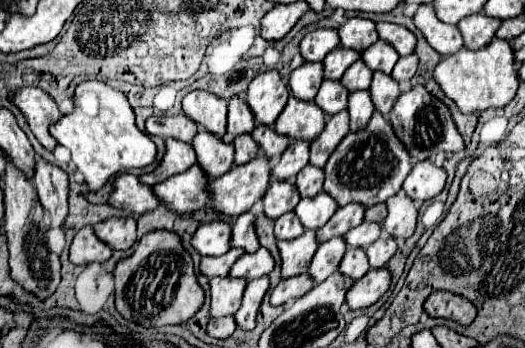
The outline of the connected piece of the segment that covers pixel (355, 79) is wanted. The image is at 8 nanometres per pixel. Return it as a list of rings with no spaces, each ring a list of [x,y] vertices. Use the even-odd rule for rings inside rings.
[[[362,60],[354,62],[350,66],[350,70],[346,70],[344,78],[340,80],[340,84],[348,90],[348,92],[356,92],[356,90],[368,90],[370,86],[370,70],[366,70],[366,64]]]

